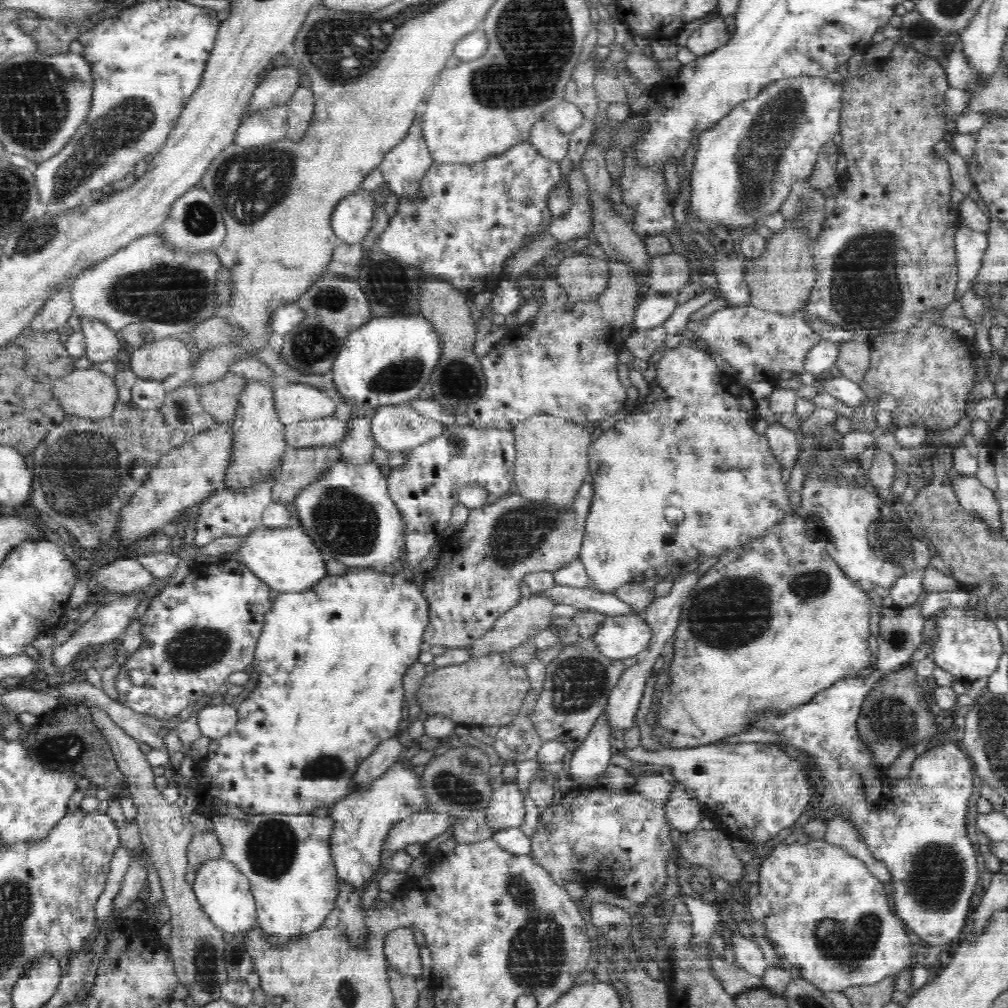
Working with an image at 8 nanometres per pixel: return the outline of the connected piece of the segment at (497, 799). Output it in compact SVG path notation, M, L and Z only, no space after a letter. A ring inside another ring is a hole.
M505 782L493 791L485 812L489 830L499 832L504 828L518 828L524 822L524 800L516 782Z

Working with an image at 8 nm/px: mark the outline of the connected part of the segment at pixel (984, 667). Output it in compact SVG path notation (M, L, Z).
M944 607L937 616L938 638L934 641L932 658L934 663L948 671L954 679L971 683L982 676L990 677L999 666L1004 646L996 625L984 608Z

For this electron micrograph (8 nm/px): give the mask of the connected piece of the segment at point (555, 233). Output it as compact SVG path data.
M572 168L568 175L567 188L571 192L571 207L560 217L555 217L548 228L556 244L590 236L593 227L593 209L590 208L589 189L580 168Z

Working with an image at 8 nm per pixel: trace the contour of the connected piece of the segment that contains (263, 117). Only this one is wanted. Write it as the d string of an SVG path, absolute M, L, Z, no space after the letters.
M279 105L246 115L235 132L233 142L244 148L284 139L288 132L288 109Z

